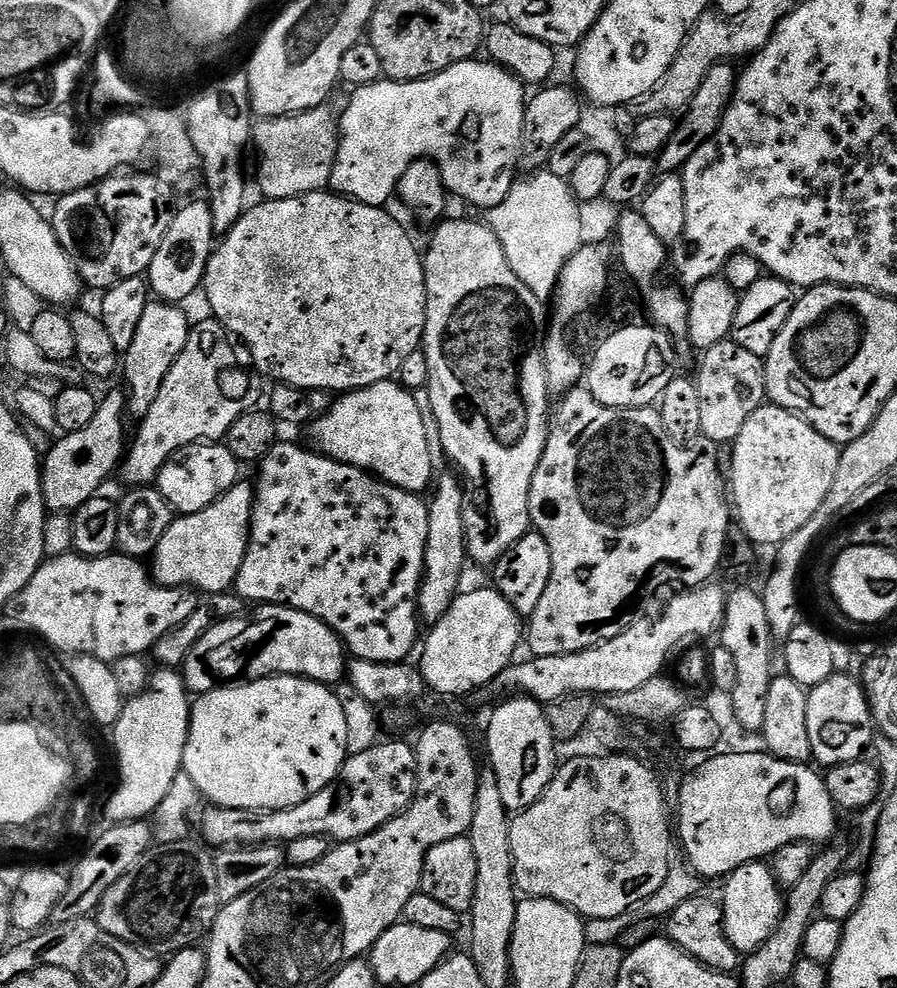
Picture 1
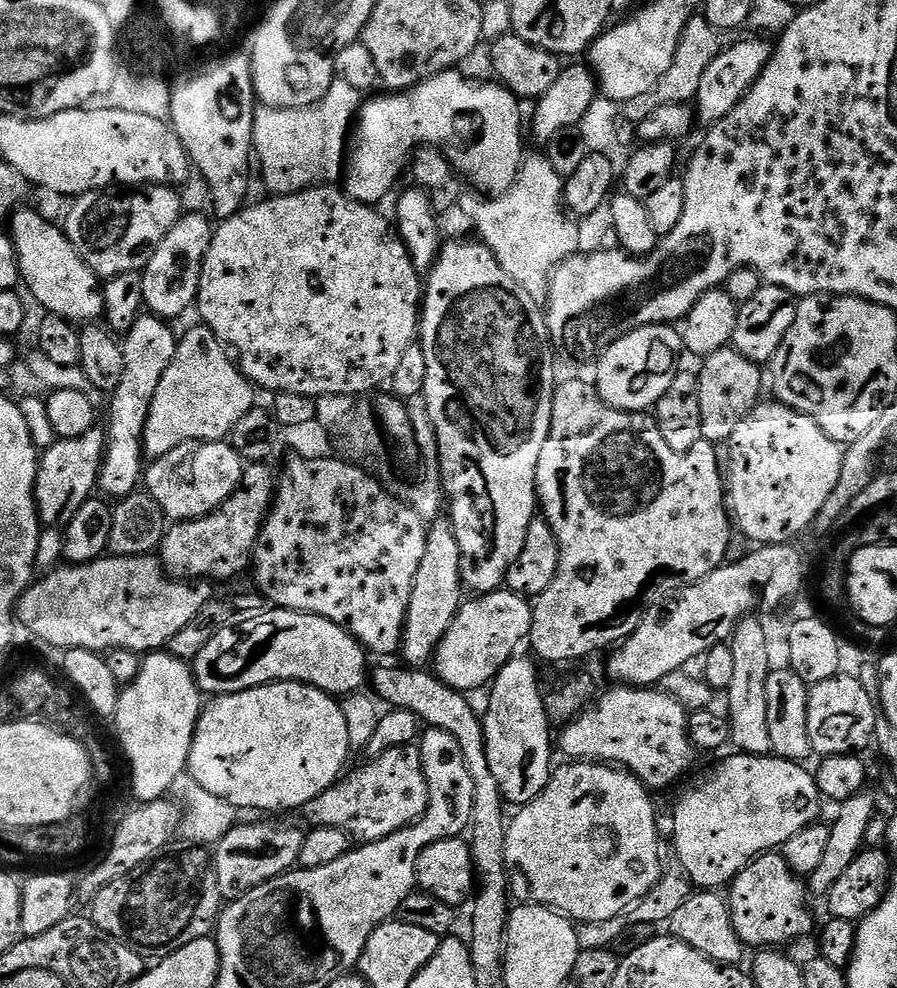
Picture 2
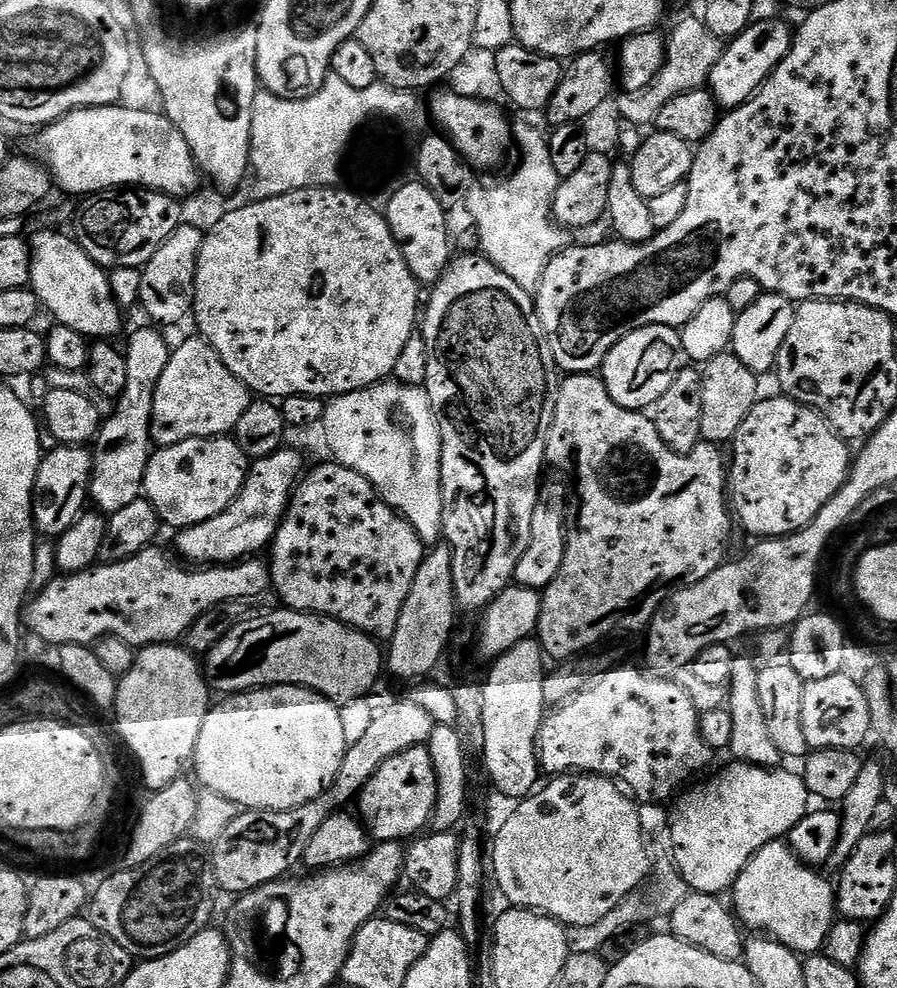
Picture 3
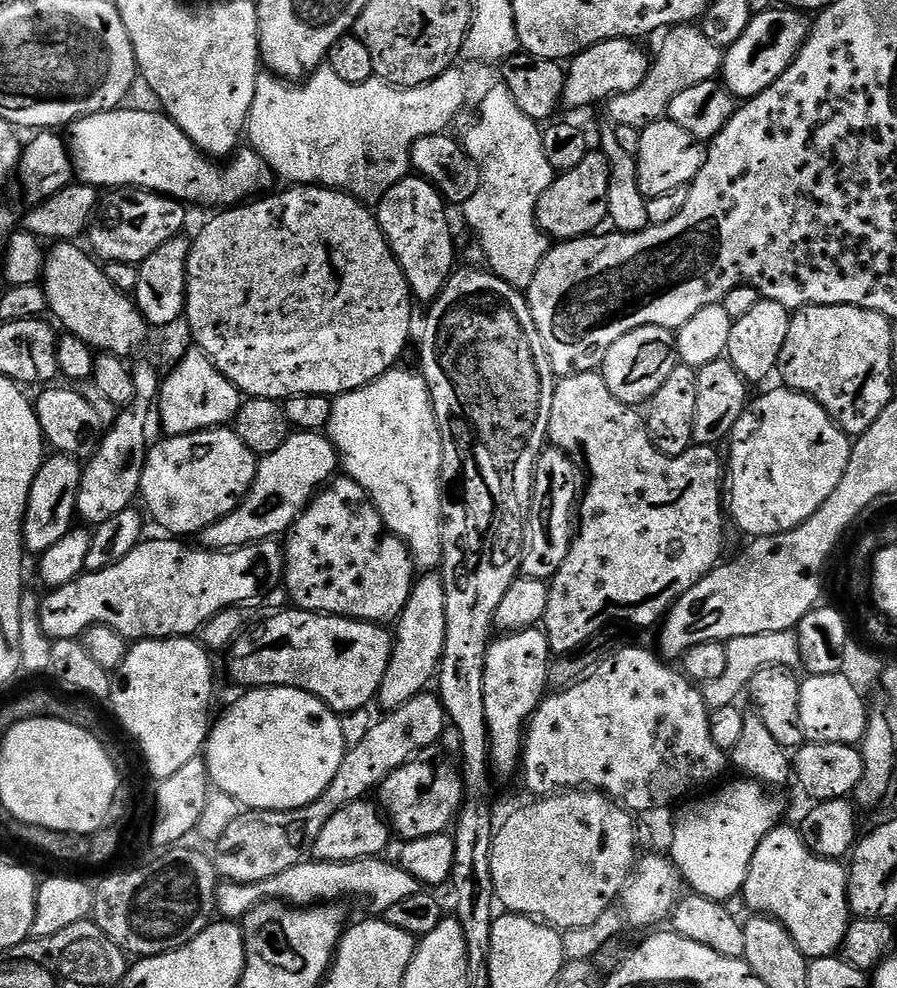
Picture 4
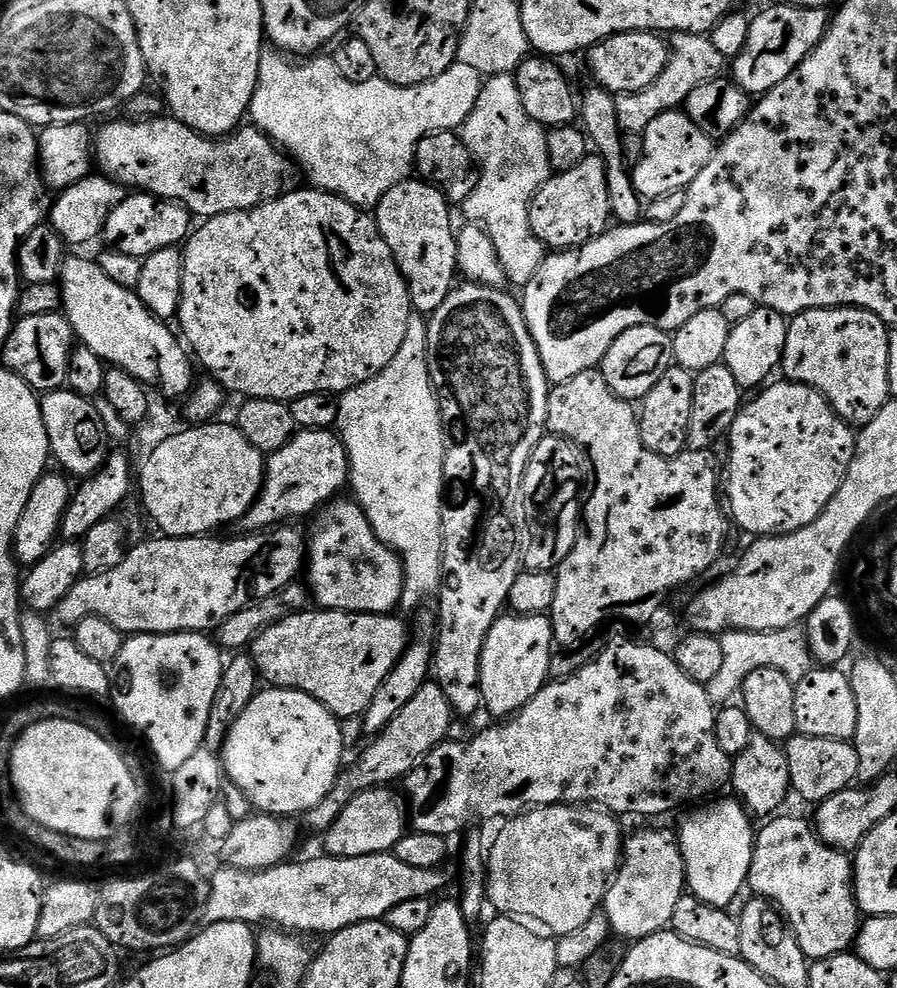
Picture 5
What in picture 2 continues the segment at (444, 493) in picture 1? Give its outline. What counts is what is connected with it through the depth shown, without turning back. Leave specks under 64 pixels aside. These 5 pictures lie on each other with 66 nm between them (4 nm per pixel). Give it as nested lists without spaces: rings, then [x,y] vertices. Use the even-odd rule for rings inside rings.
[[[437,518],[428,524],[426,550],[422,550],[422,562],[418,574],[414,574],[414,590],[410,590],[410,606],[406,610],[404,633],[400,639],[399,655],[408,666],[424,666],[435,657],[436,647],[446,634],[450,622],[458,614],[466,599],[466,589],[460,563],[458,538],[454,536],[451,519]]]

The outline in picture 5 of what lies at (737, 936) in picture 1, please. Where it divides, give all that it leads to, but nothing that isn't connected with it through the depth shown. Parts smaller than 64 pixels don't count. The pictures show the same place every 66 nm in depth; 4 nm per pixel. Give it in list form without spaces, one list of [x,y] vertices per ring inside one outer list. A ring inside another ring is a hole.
[[[785,814],[777,815],[775,818],[769,819],[768,824],[764,829],[759,829],[756,832],[756,842],[752,846],[752,861],[750,862],[750,874],[748,875],[747,887],[753,888],[757,897],[763,898],[776,905],[781,916],[788,922],[788,927],[792,929],[792,933],[796,935],[796,941],[802,946],[804,955],[808,957],[809,961],[821,960],[822,958],[830,958],[837,956],[839,952],[847,952],[856,943],[856,932],[860,929],[862,923],[861,913],[856,906],[856,897],[854,895],[854,885],[852,883],[852,866],[853,861],[849,859],[845,853],[840,852],[837,848],[827,848],[825,844],[820,841],[820,837],[816,835],[816,829],[811,823],[808,824],[804,820],[799,820],[796,816],[784,816]]]

